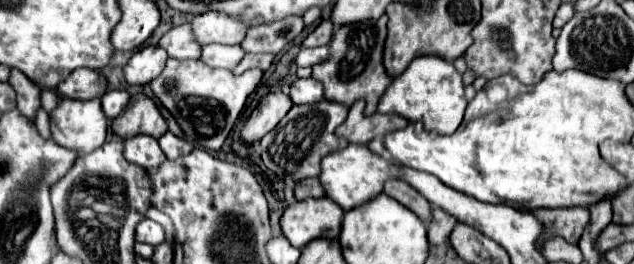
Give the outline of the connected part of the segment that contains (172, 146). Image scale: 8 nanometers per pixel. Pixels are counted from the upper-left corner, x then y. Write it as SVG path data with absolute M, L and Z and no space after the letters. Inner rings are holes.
M166 132L158 142L160 142L160 148L164 150L166 158L170 158L170 160L176 160L176 158L180 158L180 156L186 156L186 154L190 154L192 148L194 148L188 140L178 138L178 136L174 136L172 132Z

